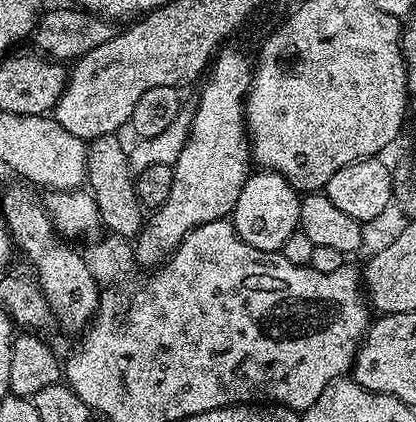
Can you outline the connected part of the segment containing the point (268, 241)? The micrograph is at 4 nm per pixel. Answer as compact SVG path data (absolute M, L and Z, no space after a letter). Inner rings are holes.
M254 171L245 180L243 190L239 190L239 202L235 202L231 213L231 223L237 231L238 238L243 242L247 242L247 246L255 246L255 250L280 252L283 242L287 242L287 238L291 238L291 234L298 231L301 197L302 193L292 188L287 182L287 178L283 178L278 172Z

